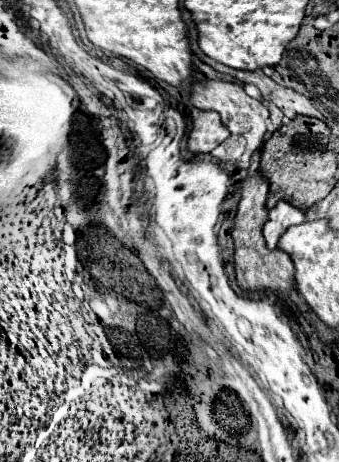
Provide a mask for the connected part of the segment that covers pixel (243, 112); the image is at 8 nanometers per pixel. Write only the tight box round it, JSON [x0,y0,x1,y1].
[191,81,269,169]

